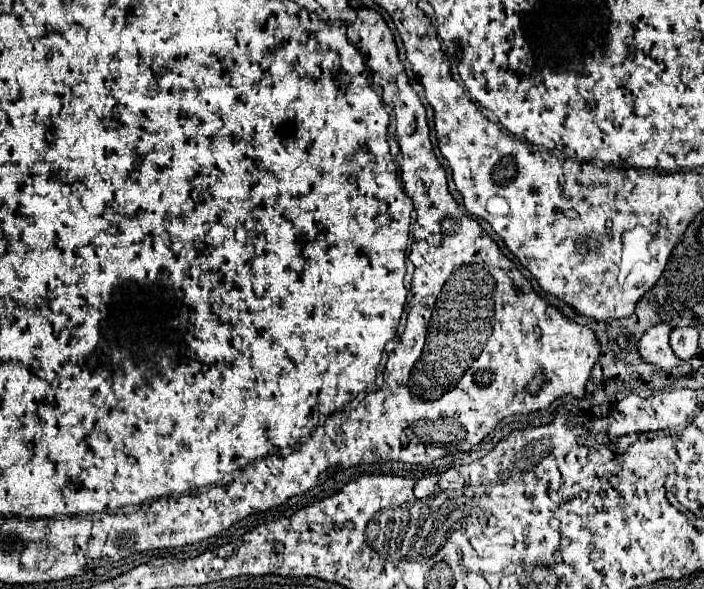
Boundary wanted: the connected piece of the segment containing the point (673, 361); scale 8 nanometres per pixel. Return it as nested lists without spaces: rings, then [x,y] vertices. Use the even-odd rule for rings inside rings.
[[[661,322],[643,334],[643,338],[639,340],[639,348],[637,348],[643,362],[653,364],[661,370],[671,370],[671,368],[683,364],[683,360],[677,358],[669,346],[671,330],[673,328],[669,324]]]

